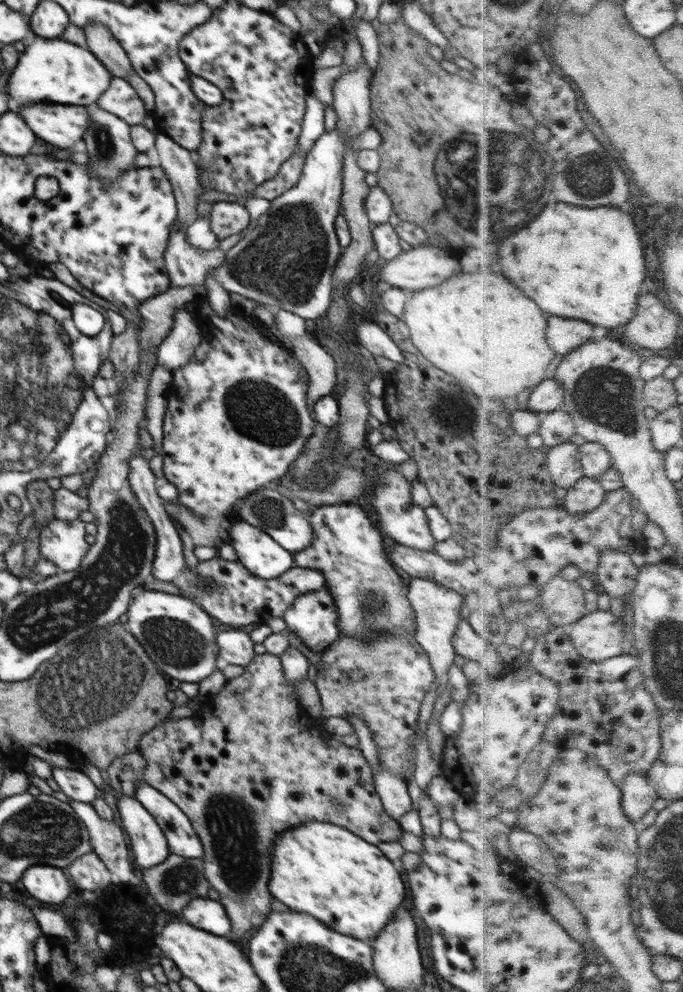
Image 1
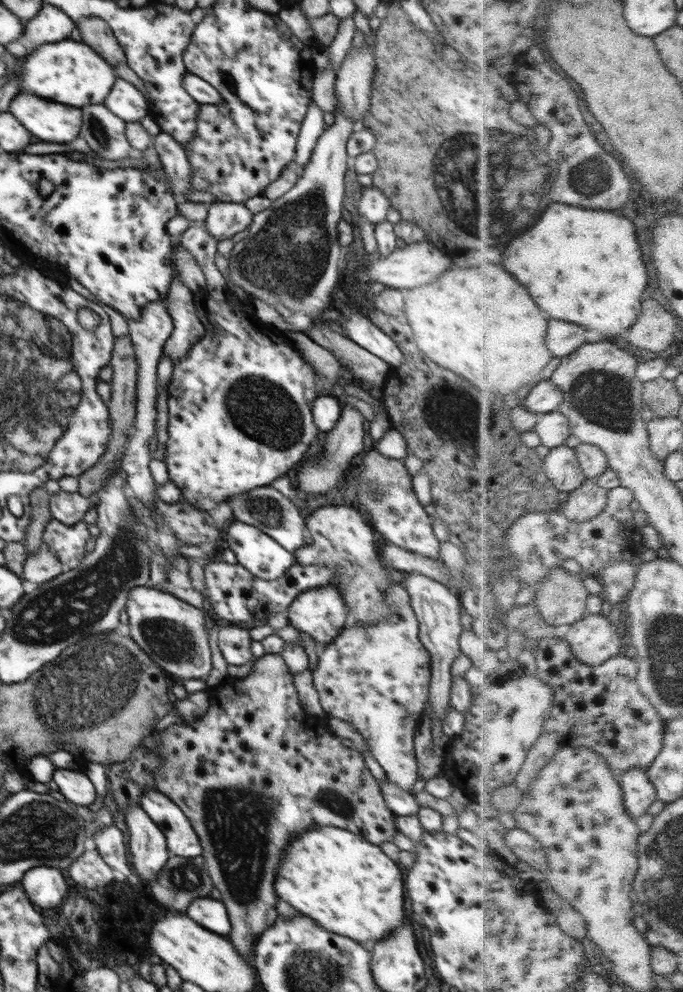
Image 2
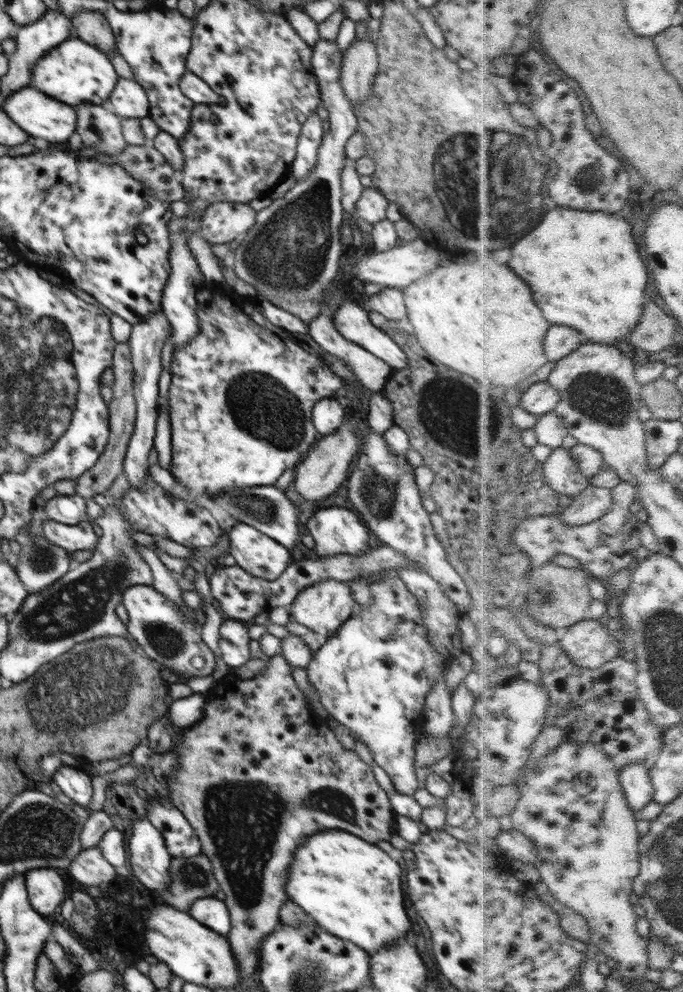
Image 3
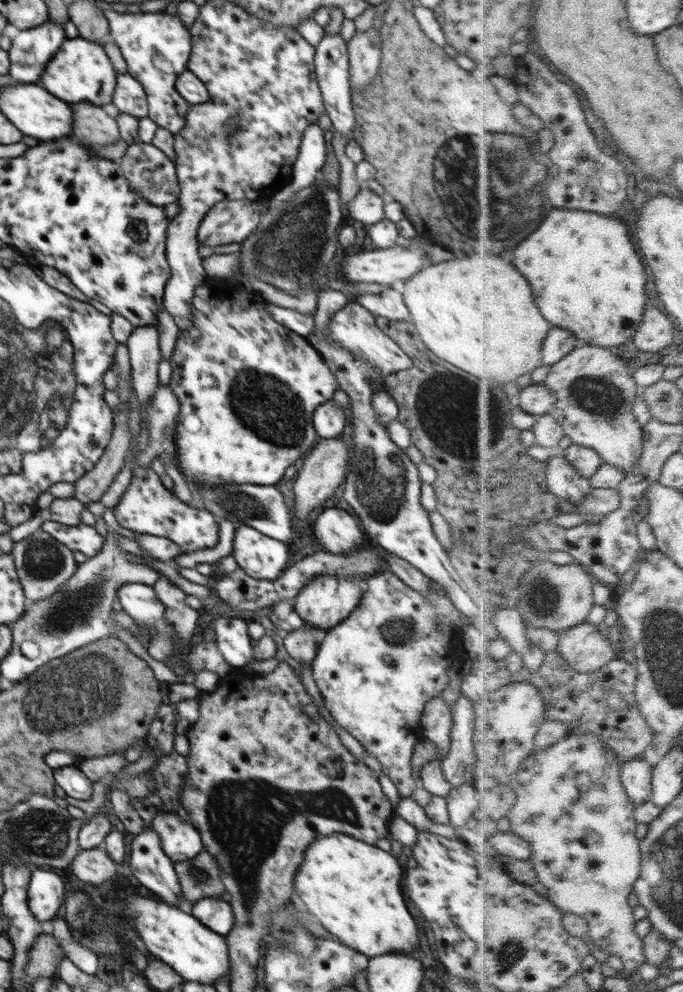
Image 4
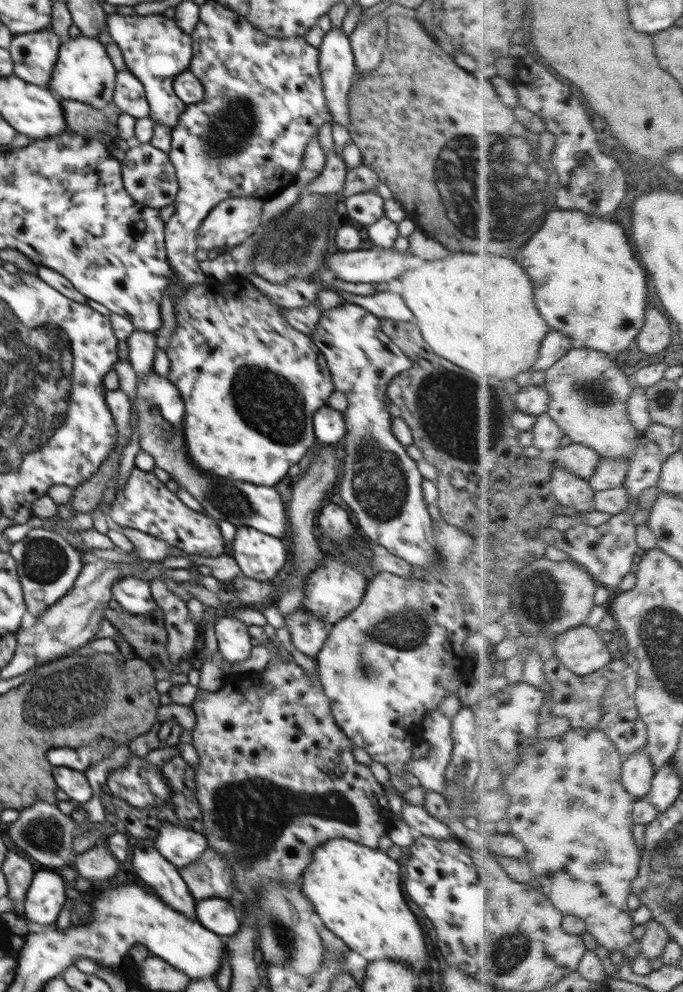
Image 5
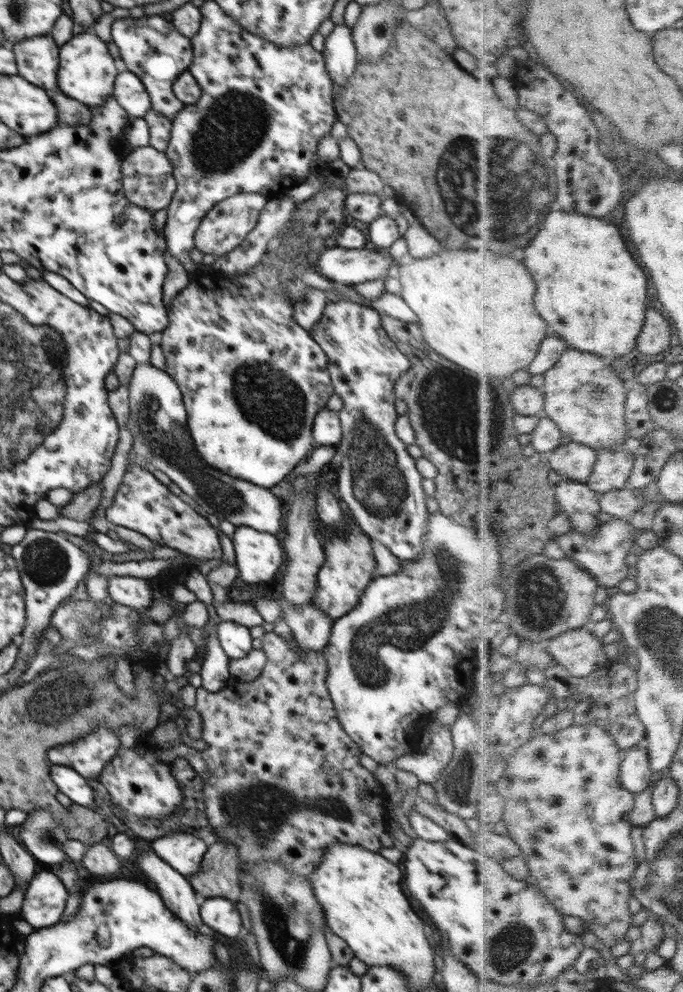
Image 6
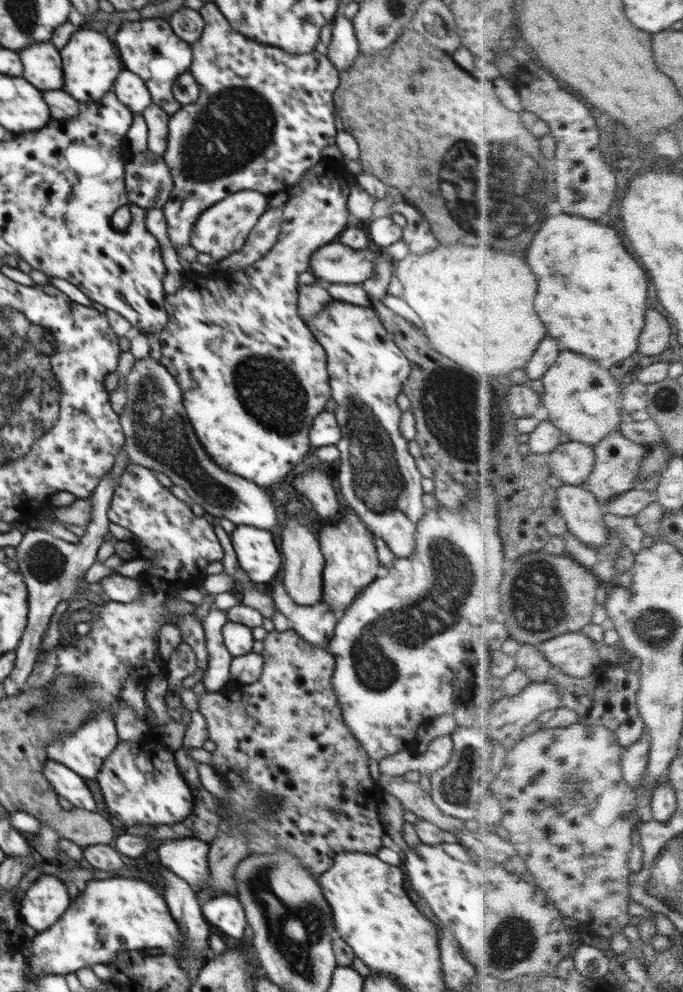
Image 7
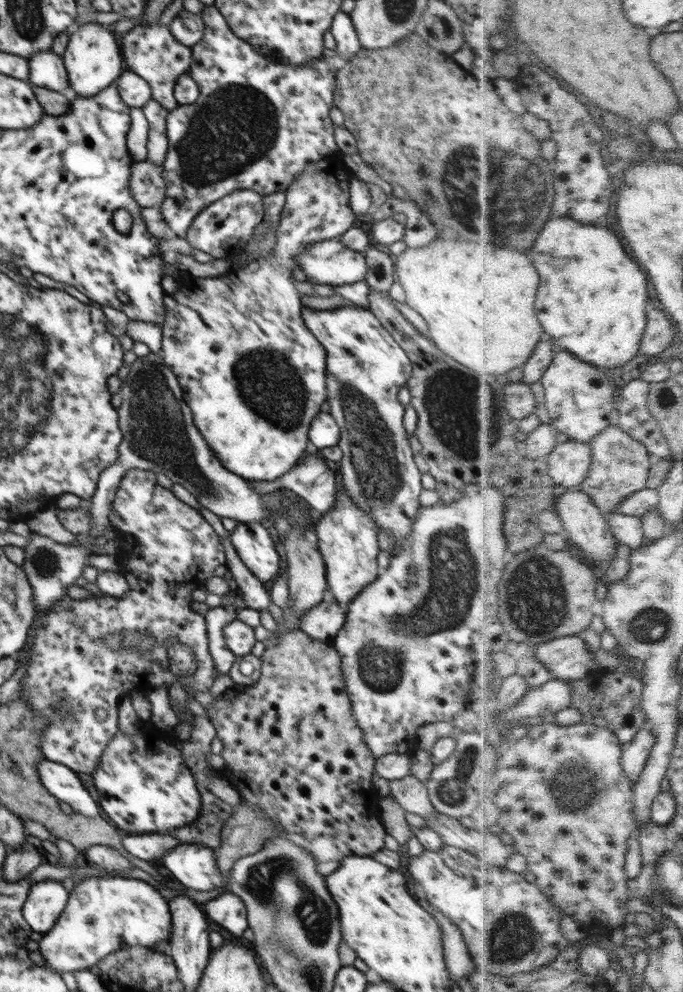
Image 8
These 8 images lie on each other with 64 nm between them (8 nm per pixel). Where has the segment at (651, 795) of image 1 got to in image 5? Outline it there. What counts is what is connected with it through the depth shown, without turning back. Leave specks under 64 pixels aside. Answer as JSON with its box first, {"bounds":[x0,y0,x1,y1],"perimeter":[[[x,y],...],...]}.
{"bounds":[623,748,658,800],"perimeter":[[[645,748],[634,754],[623,767],[623,782],[634,800],[649,795],[653,790],[653,781],[658,769],[653,763],[650,750]]]}

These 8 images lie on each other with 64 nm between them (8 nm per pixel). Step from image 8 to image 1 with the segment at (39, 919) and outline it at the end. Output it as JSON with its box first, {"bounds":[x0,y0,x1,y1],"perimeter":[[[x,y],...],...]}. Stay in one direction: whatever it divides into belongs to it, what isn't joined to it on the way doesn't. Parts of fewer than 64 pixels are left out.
{"bounds":[22,866,72,907],"perimeter":[[[30,866],[22,873],[26,891],[42,904],[60,907],[72,888],[61,868],[55,866]]]}

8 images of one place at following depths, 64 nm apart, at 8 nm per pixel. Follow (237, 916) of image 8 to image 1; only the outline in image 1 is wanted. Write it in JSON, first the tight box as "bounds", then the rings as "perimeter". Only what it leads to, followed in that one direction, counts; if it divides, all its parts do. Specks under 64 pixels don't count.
{"bounds":[180,899,231,936],"perimeter":[[[192,899],[180,915],[188,924],[206,930],[216,936],[228,936],[231,932],[231,922],[220,901],[214,899]]]}

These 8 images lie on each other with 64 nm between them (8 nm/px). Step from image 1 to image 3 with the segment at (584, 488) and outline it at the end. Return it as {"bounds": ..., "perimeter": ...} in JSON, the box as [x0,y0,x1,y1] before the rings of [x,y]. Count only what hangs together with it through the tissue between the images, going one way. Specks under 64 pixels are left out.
{"bounds":[561,483,613,525],"perimeter":[[[593,483],[582,494],[574,497],[573,502],[561,513],[569,525],[587,525],[606,516],[612,507],[613,489]]]}

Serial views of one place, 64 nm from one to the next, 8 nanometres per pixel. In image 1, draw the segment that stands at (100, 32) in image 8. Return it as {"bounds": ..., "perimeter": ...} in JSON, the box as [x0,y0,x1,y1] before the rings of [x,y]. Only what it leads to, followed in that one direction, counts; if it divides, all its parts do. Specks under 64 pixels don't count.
{"bounds":[2,36,112,113],"perimeter":[[[34,36],[26,42],[25,50],[19,54],[18,64],[14,66],[8,83],[2,89],[6,90],[6,96],[8,96],[8,111],[16,113],[20,106],[30,106],[30,104],[50,103],[83,107],[94,105],[102,93],[106,92],[110,81],[112,81],[112,76],[88,48],[76,46],[76,44],[60,38],[46,39]]]}

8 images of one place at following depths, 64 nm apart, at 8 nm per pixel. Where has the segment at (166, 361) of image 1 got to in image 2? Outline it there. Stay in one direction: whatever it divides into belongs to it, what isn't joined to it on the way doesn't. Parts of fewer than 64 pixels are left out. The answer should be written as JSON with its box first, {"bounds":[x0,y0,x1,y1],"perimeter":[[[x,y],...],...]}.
{"bounds":[162,273,205,363],"perimeter":[[[177,273],[174,274],[169,292],[164,298],[173,320],[173,332],[166,340],[162,353],[162,357],[170,358],[172,363],[182,360],[205,334],[193,304],[194,293],[179,280]]]}

